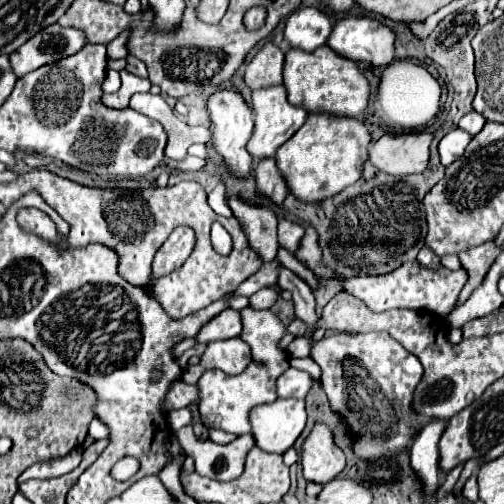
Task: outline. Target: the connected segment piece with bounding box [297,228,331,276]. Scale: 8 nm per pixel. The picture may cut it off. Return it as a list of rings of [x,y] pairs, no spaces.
[[[307,228],[303,242],[301,242],[301,248],[297,252],[297,258],[301,262],[305,262],[317,276],[331,276],[331,272],[325,270],[325,266],[321,262],[321,250],[317,246],[317,234],[313,228]]]

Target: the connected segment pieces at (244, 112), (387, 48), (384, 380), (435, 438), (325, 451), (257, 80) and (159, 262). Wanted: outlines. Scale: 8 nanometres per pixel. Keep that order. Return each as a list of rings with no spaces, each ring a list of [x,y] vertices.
[[[219,90],[209,98],[209,114],[213,126],[213,150],[223,158],[227,170],[235,178],[247,178],[253,172],[253,158],[247,152],[245,144],[253,132],[253,112],[241,98],[241,94],[233,90]]]
[[[345,16],[335,22],[327,46],[353,62],[389,66],[393,62],[395,34],[371,18]]]
[[[387,332],[367,334],[335,334],[313,344],[311,358],[321,368],[321,384],[329,402],[345,416],[345,422],[357,432],[353,450],[361,460],[377,460],[377,456],[393,456],[405,444],[411,446],[419,422],[409,408],[413,388],[421,380],[421,362],[407,352]]]
[[[431,420],[429,424],[423,426],[423,430],[419,432],[417,440],[411,446],[411,460],[425,484],[427,494],[431,494],[437,488],[437,478],[439,478],[439,448],[437,448],[437,444],[439,444],[443,428],[445,428],[443,420]]]
[[[315,422],[301,446],[301,464],[305,480],[319,484],[333,480],[345,468],[345,454],[333,442],[333,432],[327,424]]]
[[[267,42],[255,54],[255,58],[247,64],[245,84],[251,90],[277,86],[277,84],[283,82],[281,72],[283,72],[283,50],[277,48],[275,44],[271,44],[271,42]]]
[[[187,226],[175,228],[171,236],[163,242],[163,246],[157,250],[151,264],[151,274],[155,278],[161,278],[177,270],[189,258],[193,244],[195,244],[195,234],[191,228]]]

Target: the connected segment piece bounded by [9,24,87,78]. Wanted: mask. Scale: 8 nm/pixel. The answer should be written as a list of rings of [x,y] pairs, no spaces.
[[[53,24],[37,32],[37,36],[33,36],[13,54],[9,54],[9,62],[15,76],[23,78],[25,74],[49,62],[57,62],[61,58],[71,56],[85,44],[85,36],[81,36],[81,32],[77,32],[75,28],[61,28],[59,24]]]

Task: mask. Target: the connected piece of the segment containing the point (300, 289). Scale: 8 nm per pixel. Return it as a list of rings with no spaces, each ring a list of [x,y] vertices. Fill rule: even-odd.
[[[277,266],[277,272],[279,272],[279,280],[277,284],[281,288],[287,288],[291,294],[293,294],[293,306],[295,306],[295,316],[297,318],[303,318],[305,324],[313,324],[313,320],[318,320],[316,314],[316,301],[313,300],[313,294],[311,294],[311,288],[309,284],[299,278],[295,272],[291,272],[289,268],[285,266]]]

